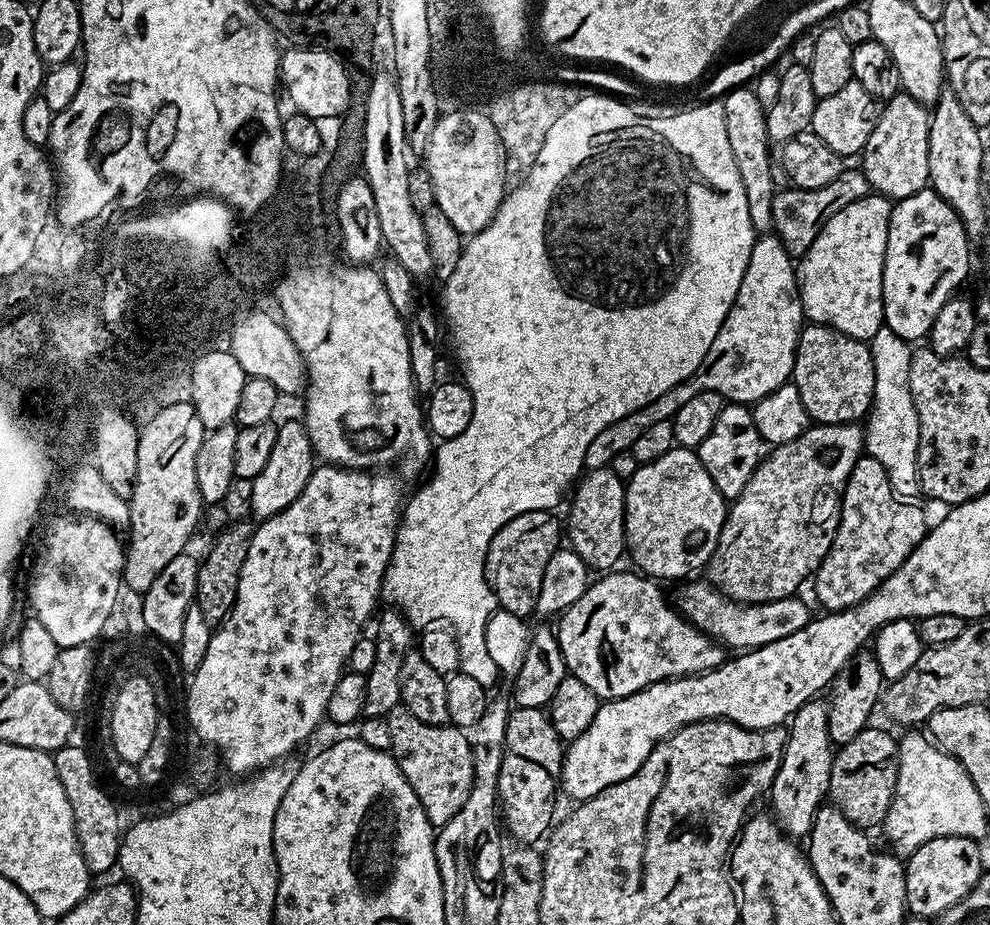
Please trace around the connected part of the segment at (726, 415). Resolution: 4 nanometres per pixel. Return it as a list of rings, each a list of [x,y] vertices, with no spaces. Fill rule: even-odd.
[[[725,403],[710,434],[706,434],[706,442],[702,442],[698,449],[702,466],[706,466],[706,474],[710,474],[710,482],[718,486],[725,501],[738,499],[746,490],[746,482],[750,482],[762,459],[760,448],[762,449],[762,441],[758,426],[754,426],[751,407],[746,404]]]

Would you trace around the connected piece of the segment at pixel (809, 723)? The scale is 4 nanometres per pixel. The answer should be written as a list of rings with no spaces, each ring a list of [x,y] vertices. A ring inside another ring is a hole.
[[[813,698],[803,704],[790,718],[790,725],[787,729],[788,745],[784,748],[782,766],[778,768],[778,774],[772,783],[770,799],[772,799],[771,815],[777,824],[784,829],[787,835],[793,838],[807,837],[814,826],[814,818],[818,810],[825,803],[830,786],[830,770],[832,769],[832,757],[834,745],[828,733],[828,706],[823,699]]]

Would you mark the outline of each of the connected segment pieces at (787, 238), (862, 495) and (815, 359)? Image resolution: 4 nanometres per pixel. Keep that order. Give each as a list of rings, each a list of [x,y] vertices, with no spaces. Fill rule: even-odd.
[[[845,167],[843,172],[834,178],[834,182],[826,182],[826,186],[821,188],[798,188],[795,186],[781,187],[774,198],[774,222],[772,227],[775,235],[780,237],[784,248],[789,256],[799,258],[818,238],[822,226],[834,218],[834,214],[839,214],[841,210],[846,210],[850,202],[858,202],[870,194],[868,180],[859,167]]]
[[[867,454],[860,457],[841,495],[839,528],[835,532],[831,550],[814,574],[814,590],[825,611],[840,611],[860,604],[898,566],[902,566],[908,555],[924,541],[926,535],[924,512],[916,504],[918,503],[901,499],[895,493],[882,463]]]
[[[808,322],[800,329],[790,380],[802,394],[809,421],[817,424],[855,424],[872,409],[875,376],[869,345],[825,324]]]

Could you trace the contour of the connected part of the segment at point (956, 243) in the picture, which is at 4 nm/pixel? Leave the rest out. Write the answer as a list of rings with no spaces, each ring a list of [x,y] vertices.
[[[931,187],[923,188],[921,192],[915,192],[893,203],[890,226],[887,230],[886,258],[883,266],[883,316],[885,325],[898,334],[899,338],[916,342],[916,340],[923,341],[927,337],[928,332],[934,326],[934,318],[938,318],[938,310],[942,310],[942,306],[946,306],[946,302],[951,296],[957,295],[959,288],[956,287],[968,276],[968,247],[970,247],[970,241],[960,221],[960,215],[938,193],[933,192]]]

